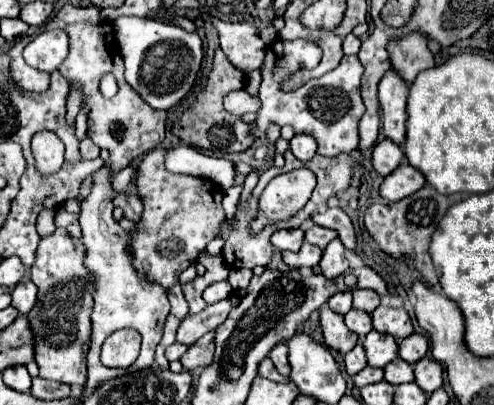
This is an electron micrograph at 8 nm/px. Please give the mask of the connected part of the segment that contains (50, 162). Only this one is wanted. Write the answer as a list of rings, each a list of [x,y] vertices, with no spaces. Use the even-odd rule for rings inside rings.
[[[39,132],[31,142],[33,156],[41,174],[55,174],[63,166],[63,142],[51,132]]]

